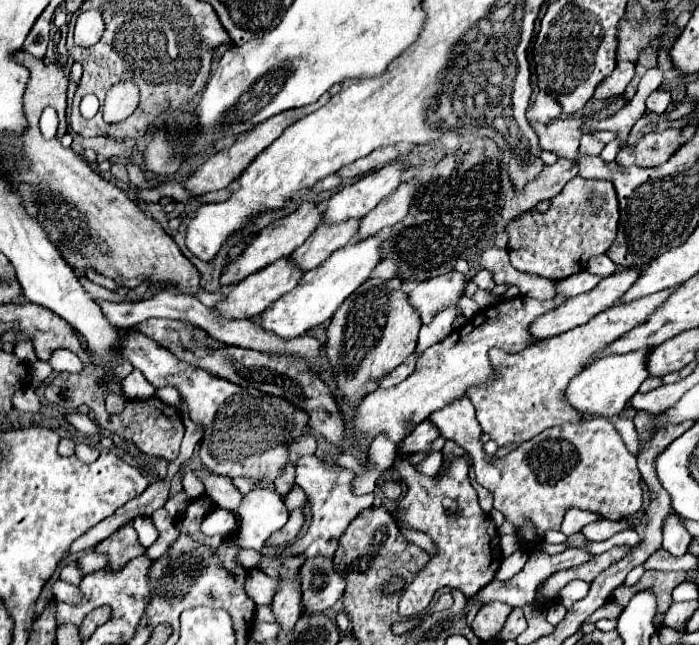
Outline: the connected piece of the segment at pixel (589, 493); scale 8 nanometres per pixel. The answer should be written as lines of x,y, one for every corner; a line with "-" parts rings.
468,397
452,401
434,411
428,419
442,429
446,439
452,439
466,451
476,481
494,495
494,509
498,509
516,529
524,527
526,521
534,525
536,539
530,545
544,541
546,531
560,531
562,519
570,507
592,513
598,511
598,515
610,521
626,519
642,507
642,477
636,457
626,449
614,423
604,417
550,427
502,459
484,453
480,425

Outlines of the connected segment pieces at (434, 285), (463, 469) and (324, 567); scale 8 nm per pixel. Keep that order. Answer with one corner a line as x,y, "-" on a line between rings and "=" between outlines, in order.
450,271
412,287
408,291
408,301
426,325
436,317
436,313
444,311
450,305
458,305
458,299
462,297
466,283
468,281
462,273
=
398,447
394,467
400,473
400,477
406,481
408,493
398,503
394,515
408,529
426,533
436,547
436,555
414,577
414,581
404,587
404,593
400,597
398,613
402,617
414,617
430,605
434,593
440,587
448,585
452,589
460,589
468,599
474,597
484,585
488,585
494,579
502,561
502,553
498,545
498,531
490,515
486,515
480,509
476,491
470,485
468,461
464,457
456,457
448,465
448,473
436,477
420,475
414,469
414,465
410,465
406,459
408,457
402,457
=
332,557
306,559
298,573
302,577
304,607
310,613
330,609
344,595
346,579
334,569

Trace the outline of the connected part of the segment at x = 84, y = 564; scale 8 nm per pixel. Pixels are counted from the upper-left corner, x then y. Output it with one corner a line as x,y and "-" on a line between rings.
88,551
86,555
82,555
78,561
76,561
78,569
82,571
82,575
90,575
94,571
100,571
102,567
106,567
106,557
94,553
94,551

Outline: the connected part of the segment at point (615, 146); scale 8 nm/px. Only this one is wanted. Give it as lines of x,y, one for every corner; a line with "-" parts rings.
614,139
605,145
603,151
600,153
600,157
602,157
606,163
614,161
623,144
627,144
627,140
625,142
622,142
618,139

